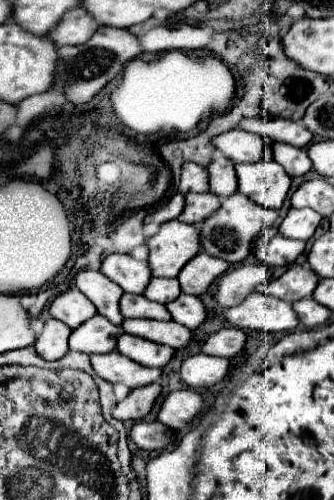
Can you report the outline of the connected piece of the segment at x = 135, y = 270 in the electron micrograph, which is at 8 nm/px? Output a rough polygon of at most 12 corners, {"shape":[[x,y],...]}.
{"shape":[[109,254],[101,272],[131,294],[143,294],[149,264]]}

